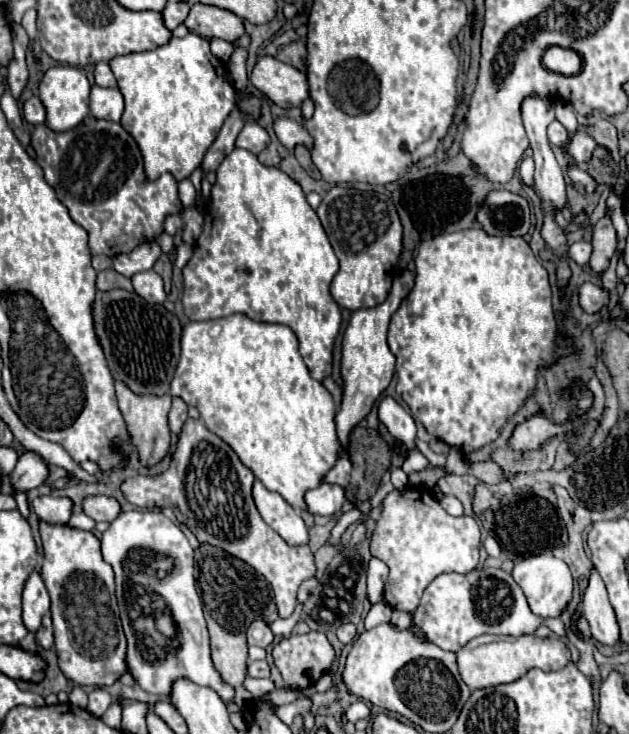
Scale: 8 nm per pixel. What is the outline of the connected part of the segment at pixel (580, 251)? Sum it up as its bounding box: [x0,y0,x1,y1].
[569,241,591,267]

